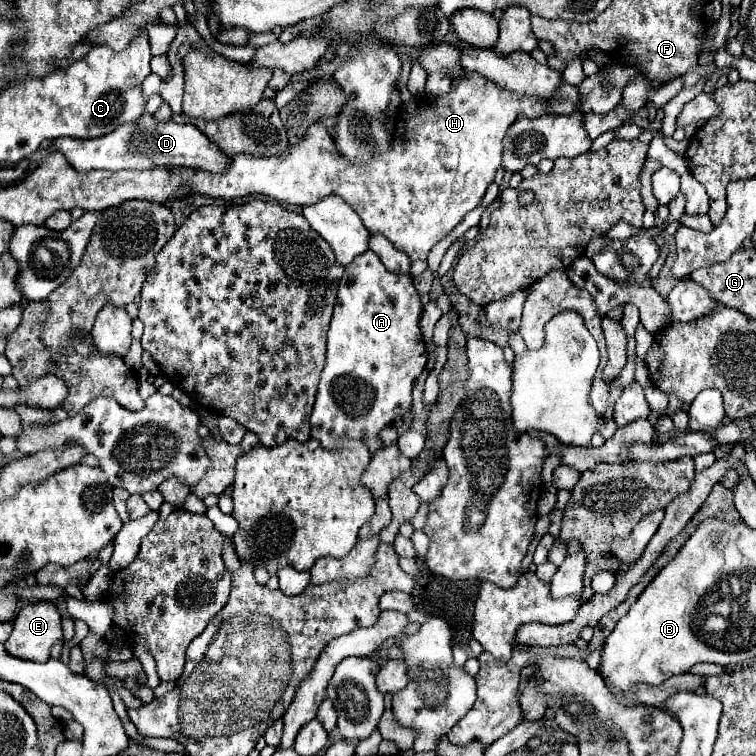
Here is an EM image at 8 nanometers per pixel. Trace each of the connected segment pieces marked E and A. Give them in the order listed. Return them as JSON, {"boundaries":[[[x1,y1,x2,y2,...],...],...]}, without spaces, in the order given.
{"boundaries":[[[35,601,25,605,13,621,11,637,5,649,11,657,43,663,49,649,61,639,61,615,51,601]],[[365,251,361,255,357,255,353,259,353,263,349,263,345,267,345,273,339,281,339,291,337,291,337,303,335,303,335,311,333,311,333,317,331,317,331,327,329,327,329,333,327,333,327,357,325,357,325,367,323,367,323,373,321,373,321,379,319,379,319,389,317,389,317,397,315,397,315,405,313,405,313,413,311,413,311,437,321,441,321,445,325,447,333,447,335,445,335,439,337,437,353,437,353,439,369,439,369,437,375,437,379,435,379,431,385,427,385,425,391,425,395,423,397,419,401,419,403,411,411,407,411,389,413,389,413,383,415,379,421,375,421,371,425,369,425,363,427,363,427,351,425,351,425,341,423,341,423,335,421,335,421,329,419,329,419,319,421,319,421,301,419,301,419,295,413,287,413,279,411,275,397,275,397,273,389,273,383,265,381,265,381,259,373,253,373,251]]]}

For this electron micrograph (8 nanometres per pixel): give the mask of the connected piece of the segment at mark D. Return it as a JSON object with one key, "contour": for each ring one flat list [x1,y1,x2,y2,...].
{"contour":[[141,115,133,123,125,123,111,131,109,135,97,139,57,139,55,149,61,151,67,161,77,171,93,171,93,169,107,169,107,171,121,171,121,169,155,169,155,167,191,167,191,169,207,169,207,171,223,171,229,163,217,145,213,145,195,125,191,123,175,123,167,121,161,123,153,115]]}

